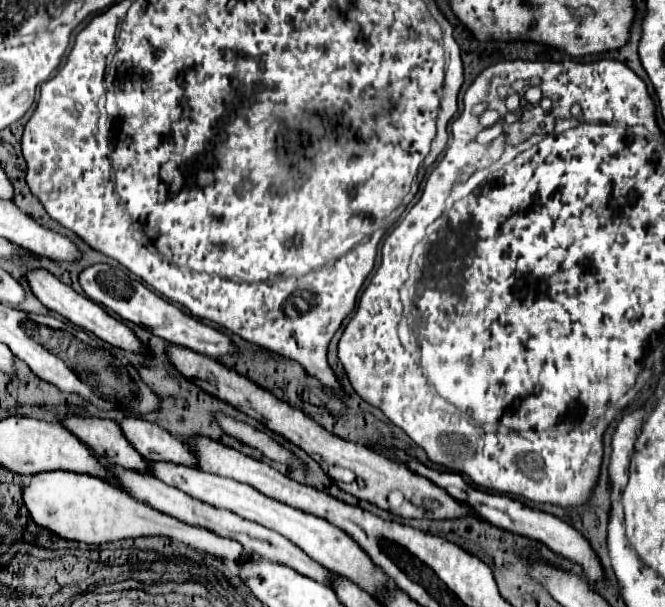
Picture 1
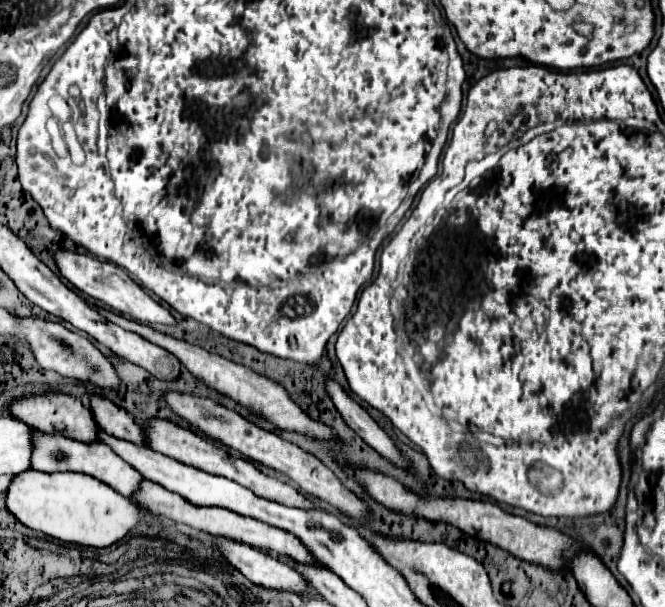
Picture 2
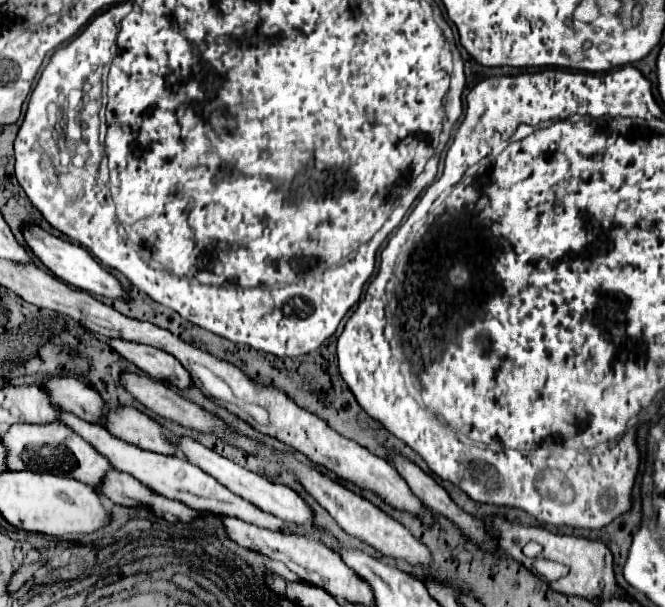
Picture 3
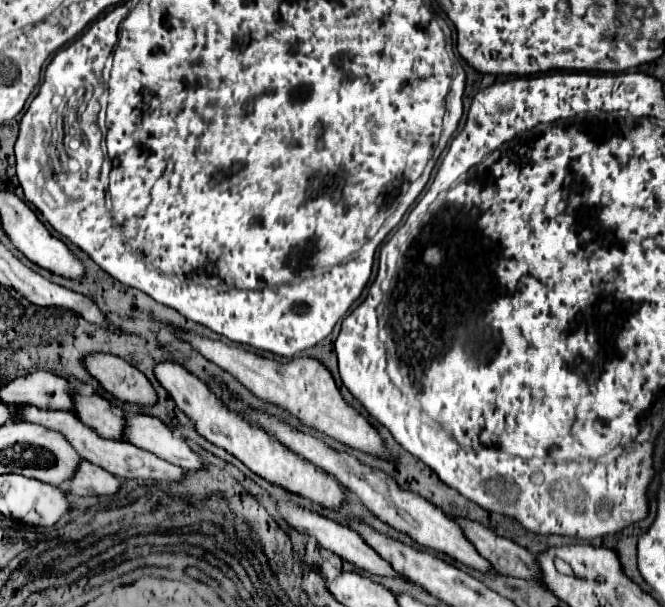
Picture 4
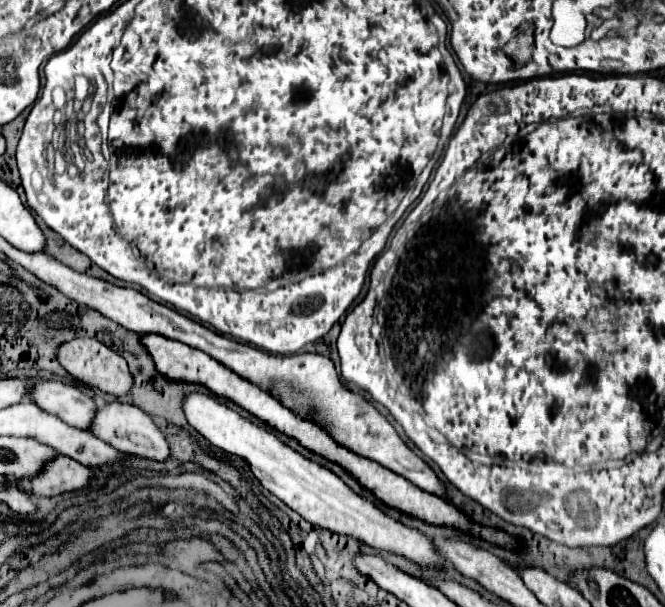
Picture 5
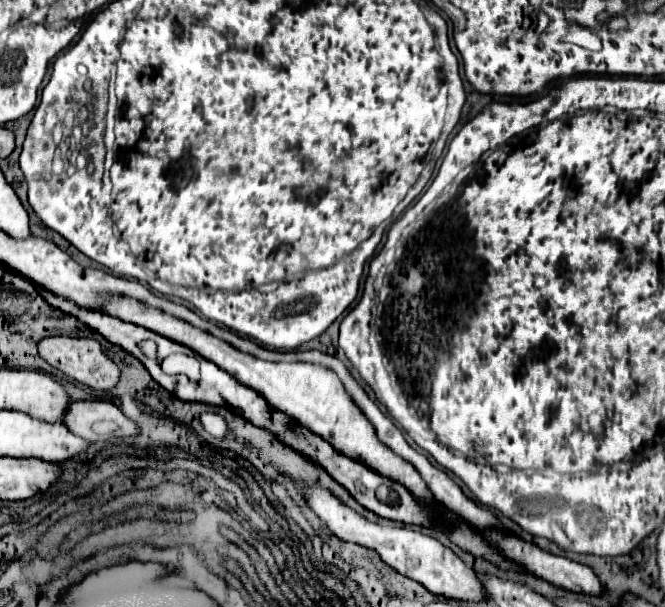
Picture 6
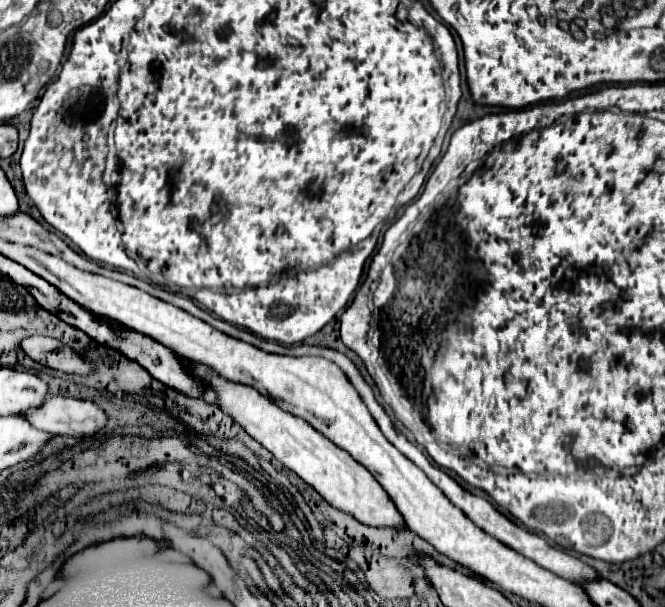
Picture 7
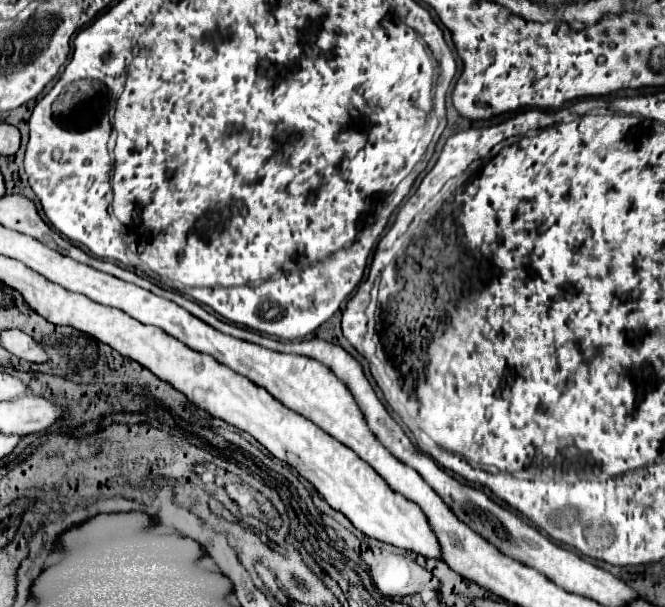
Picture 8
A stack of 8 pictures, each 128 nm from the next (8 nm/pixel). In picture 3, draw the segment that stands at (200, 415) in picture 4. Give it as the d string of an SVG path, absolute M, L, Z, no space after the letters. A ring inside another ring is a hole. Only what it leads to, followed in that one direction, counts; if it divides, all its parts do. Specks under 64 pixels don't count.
M92 332L92 336L96 336L100 342L108 344L110 348L116 348L116 352L122 358L126 358L130 364L140 368L144 374L148 374L156 380L162 380L166 384L172 384L174 388L180 388L180 390L192 386L188 370L168 352L154 348L154 346L128 342L122 338L108 338L108 336L96 334L96 332Z

